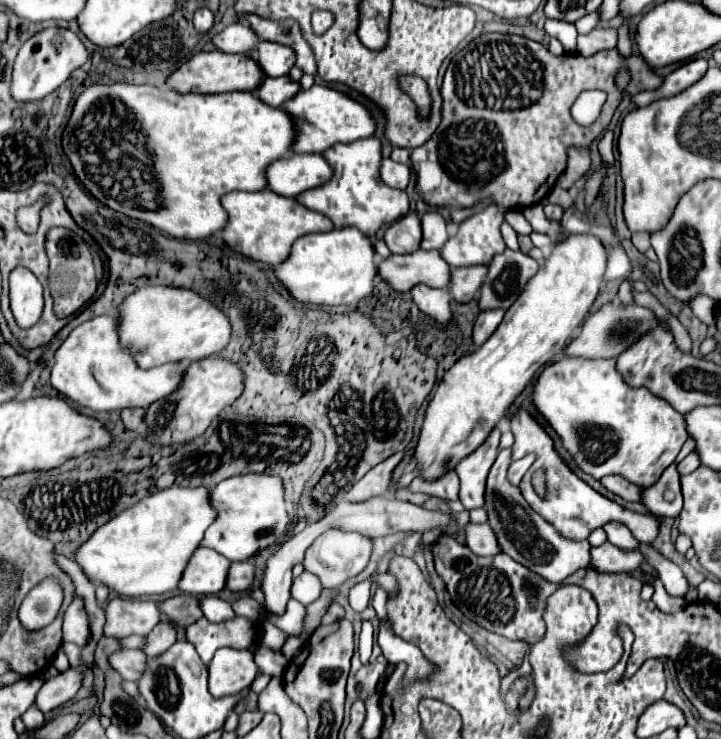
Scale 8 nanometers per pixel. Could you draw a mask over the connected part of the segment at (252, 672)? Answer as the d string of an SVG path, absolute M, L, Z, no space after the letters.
M221 647L209 663L209 691L213 697L237 695L251 685L257 673L253 651Z

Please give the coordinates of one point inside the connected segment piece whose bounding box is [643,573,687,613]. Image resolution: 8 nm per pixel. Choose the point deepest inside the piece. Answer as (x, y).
(667, 603)

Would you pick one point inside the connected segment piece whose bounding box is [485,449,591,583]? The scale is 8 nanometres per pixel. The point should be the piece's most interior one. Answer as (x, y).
(522, 534)

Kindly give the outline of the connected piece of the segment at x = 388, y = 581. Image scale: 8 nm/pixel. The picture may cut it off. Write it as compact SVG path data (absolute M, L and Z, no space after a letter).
M391 573L375 575L375 581L377 581L377 587L381 587L381 589L387 591L387 601L393 599L395 593L399 593L399 583L397 583L397 579Z

